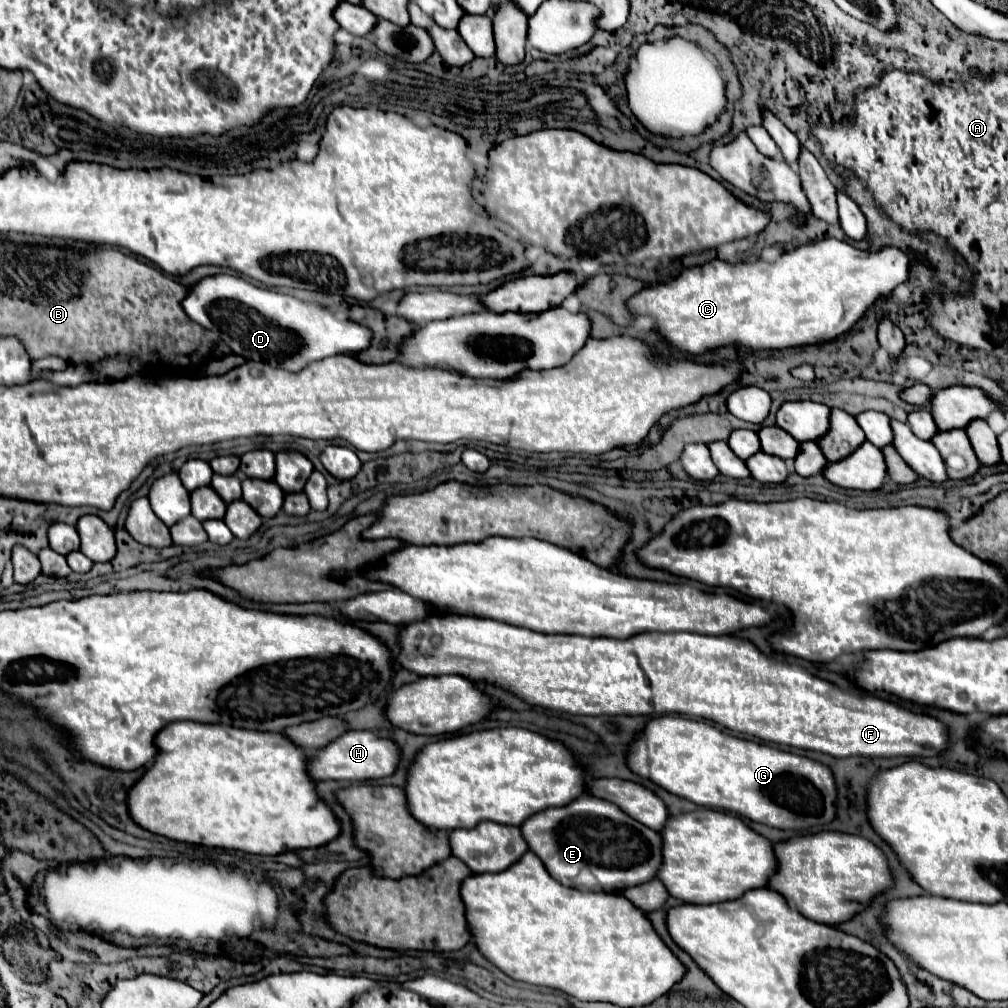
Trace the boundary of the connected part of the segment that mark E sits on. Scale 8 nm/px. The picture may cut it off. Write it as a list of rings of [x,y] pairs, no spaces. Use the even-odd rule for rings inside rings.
[[[584,794],[568,806],[542,810],[542,814],[530,816],[520,826],[528,848],[538,854],[550,876],[560,884],[572,888],[580,884],[596,892],[618,892],[656,876],[662,862],[660,834],[610,804],[612,802]],[[586,882],[592,884],[586,886]]]

